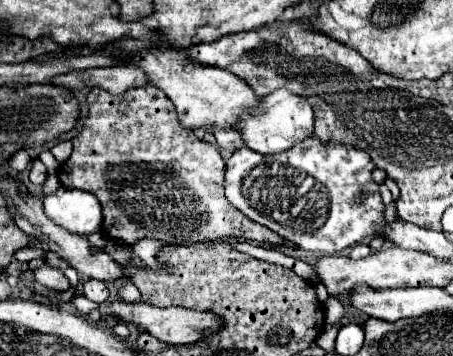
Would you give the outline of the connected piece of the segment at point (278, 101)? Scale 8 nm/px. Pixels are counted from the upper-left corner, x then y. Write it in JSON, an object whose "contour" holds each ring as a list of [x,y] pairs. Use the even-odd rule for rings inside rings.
{"contour":[[[274,90],[272,94],[262,98],[258,110],[242,118],[238,132],[242,134],[244,144],[250,150],[260,154],[278,154],[302,142],[306,136],[312,136],[312,124],[314,124],[314,112],[312,106],[306,102],[306,98],[290,94],[288,90]]]}

